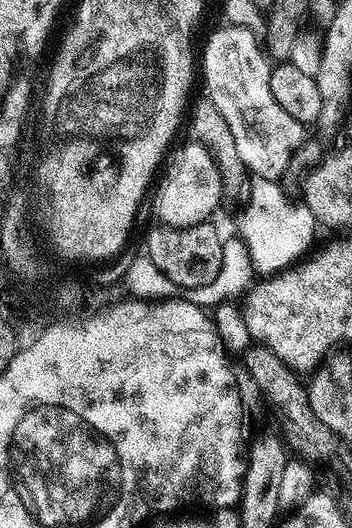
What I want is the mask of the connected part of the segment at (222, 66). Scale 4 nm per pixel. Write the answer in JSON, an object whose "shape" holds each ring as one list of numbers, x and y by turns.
{"shape":[[238,25,222,26,209,36,205,44,205,88,209,100,218,108,218,112,231,130,231,138,238,150,238,156,254,177,276,181,291,161,291,156,299,150,307,139,306,125,291,118,282,106,275,102,271,94,271,60,256,33]]}

